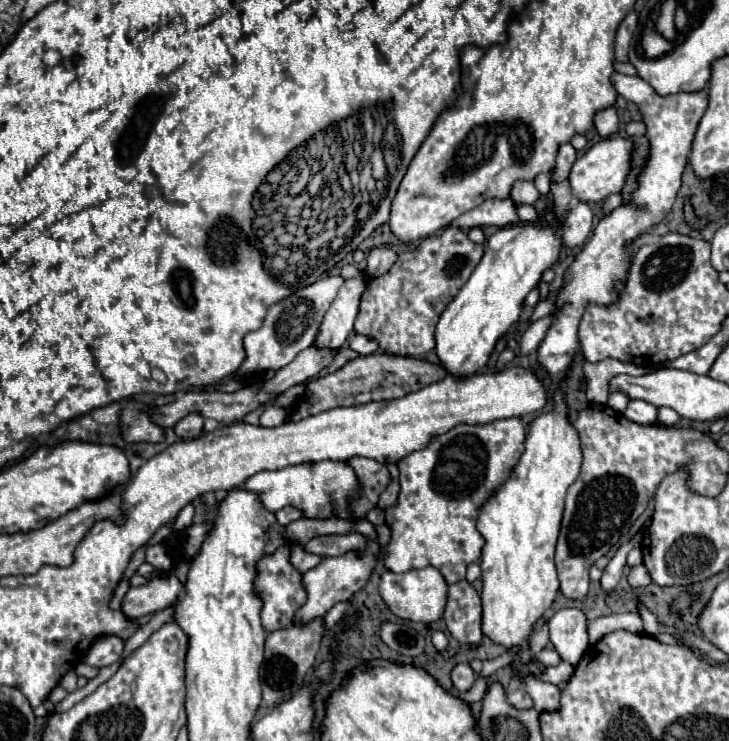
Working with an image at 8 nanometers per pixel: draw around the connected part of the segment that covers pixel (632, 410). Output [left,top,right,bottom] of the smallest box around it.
[623,400,657,426]

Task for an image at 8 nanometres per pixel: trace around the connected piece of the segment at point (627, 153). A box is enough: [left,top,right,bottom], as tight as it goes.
[569,138,633,204]

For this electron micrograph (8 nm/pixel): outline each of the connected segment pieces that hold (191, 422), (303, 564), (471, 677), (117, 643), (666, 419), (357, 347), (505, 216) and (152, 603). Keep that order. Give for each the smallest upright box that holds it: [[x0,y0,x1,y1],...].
[[173,414,203,440],[291,546,321,574],[451,664,475,692],[85,636,125,666],[659,408,681,426],[349,336,379,356],[453,198,521,228],[121,574,183,618]]

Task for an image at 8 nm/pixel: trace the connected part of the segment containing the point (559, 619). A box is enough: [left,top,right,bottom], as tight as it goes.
[549,608,589,664]

